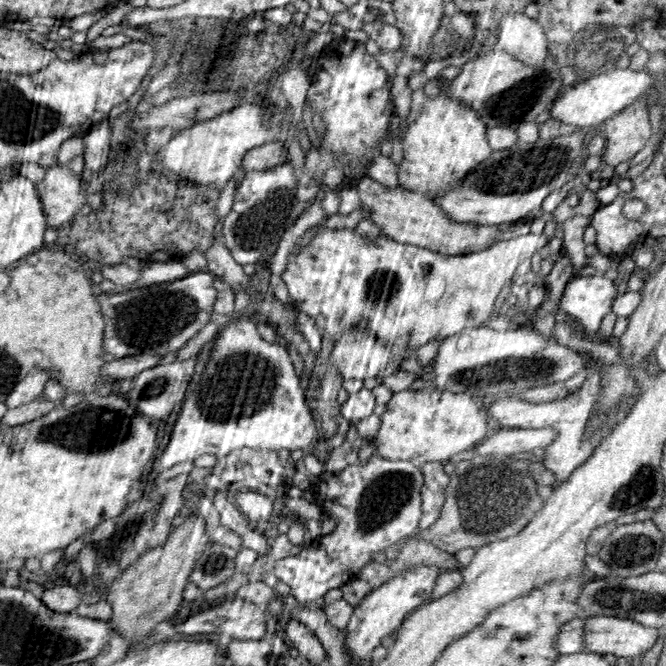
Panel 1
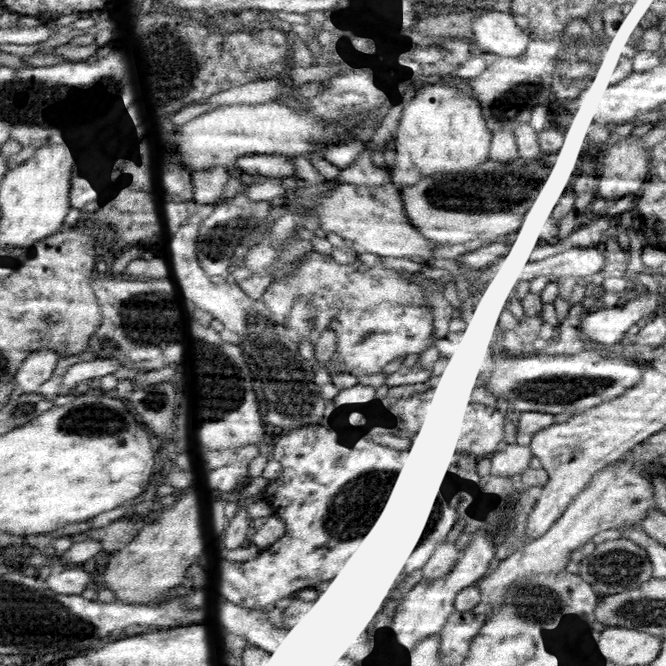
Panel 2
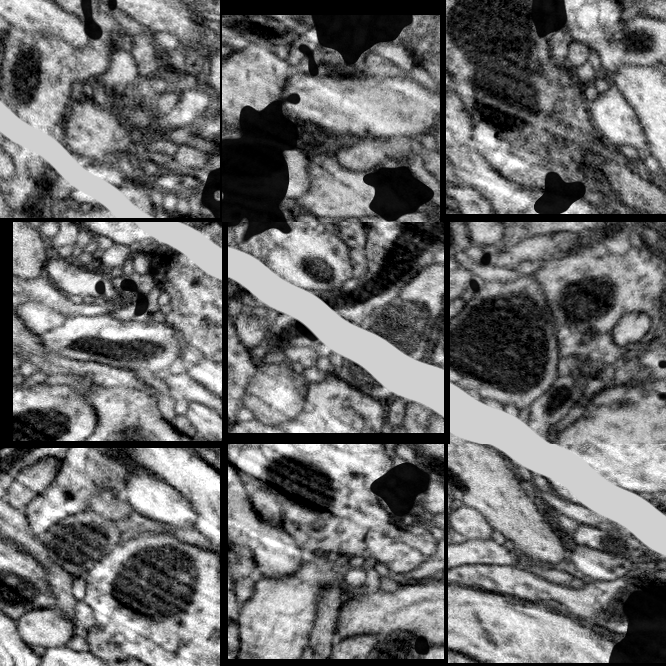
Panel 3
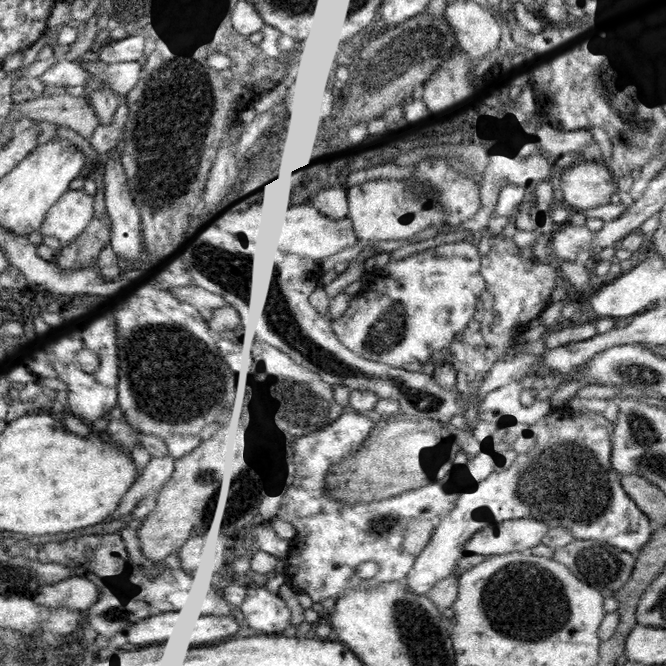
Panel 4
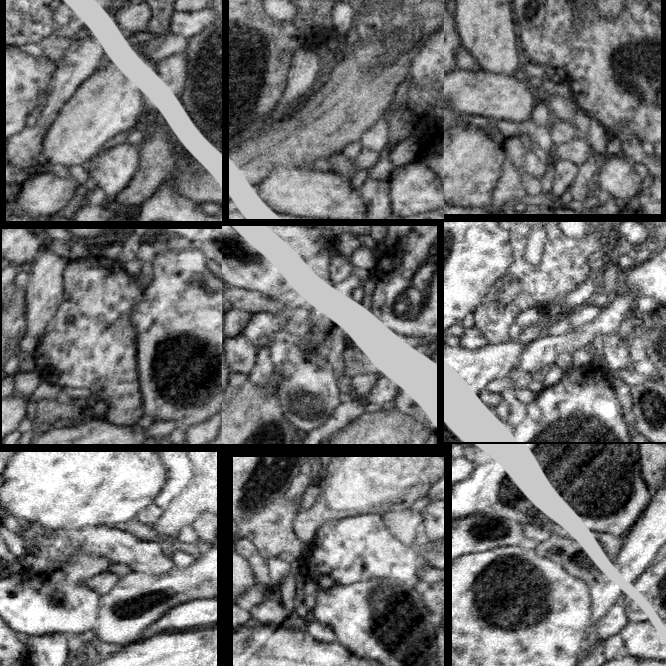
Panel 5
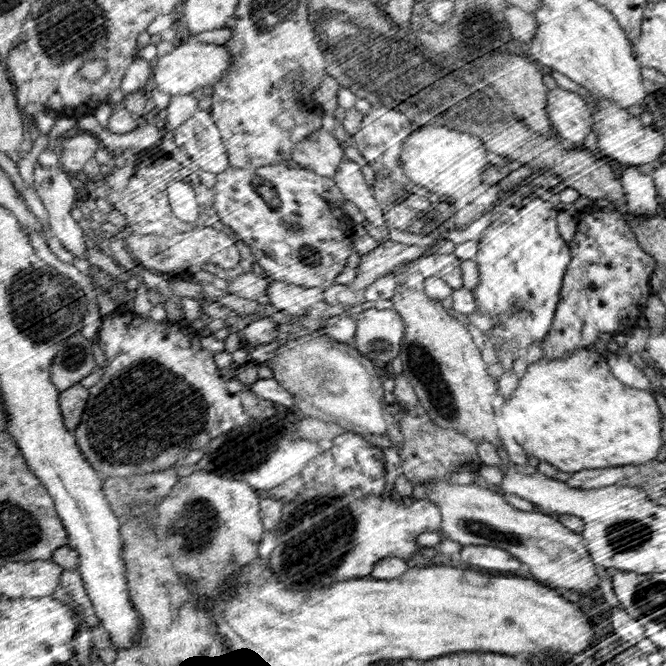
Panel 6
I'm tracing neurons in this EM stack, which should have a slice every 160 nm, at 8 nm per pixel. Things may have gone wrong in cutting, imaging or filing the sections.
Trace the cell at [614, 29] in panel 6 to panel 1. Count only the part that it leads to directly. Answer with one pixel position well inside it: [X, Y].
[14, 223]

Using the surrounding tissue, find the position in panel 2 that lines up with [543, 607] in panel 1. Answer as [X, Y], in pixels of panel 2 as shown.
[548, 621]

